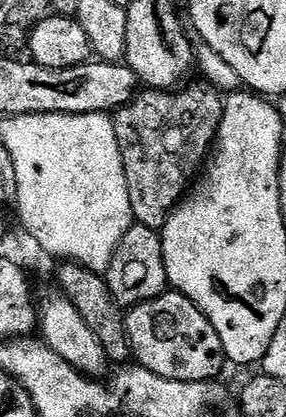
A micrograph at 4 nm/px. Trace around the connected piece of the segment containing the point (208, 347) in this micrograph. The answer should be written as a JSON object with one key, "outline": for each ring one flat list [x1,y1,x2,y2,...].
{"outline":[[161,294,139,306,129,307,125,316,133,357,137,365,148,372,164,376,164,380,212,382,222,369,227,369,224,344,220,344,216,328,212,328,208,316,204,316,204,312,182,294]]}

